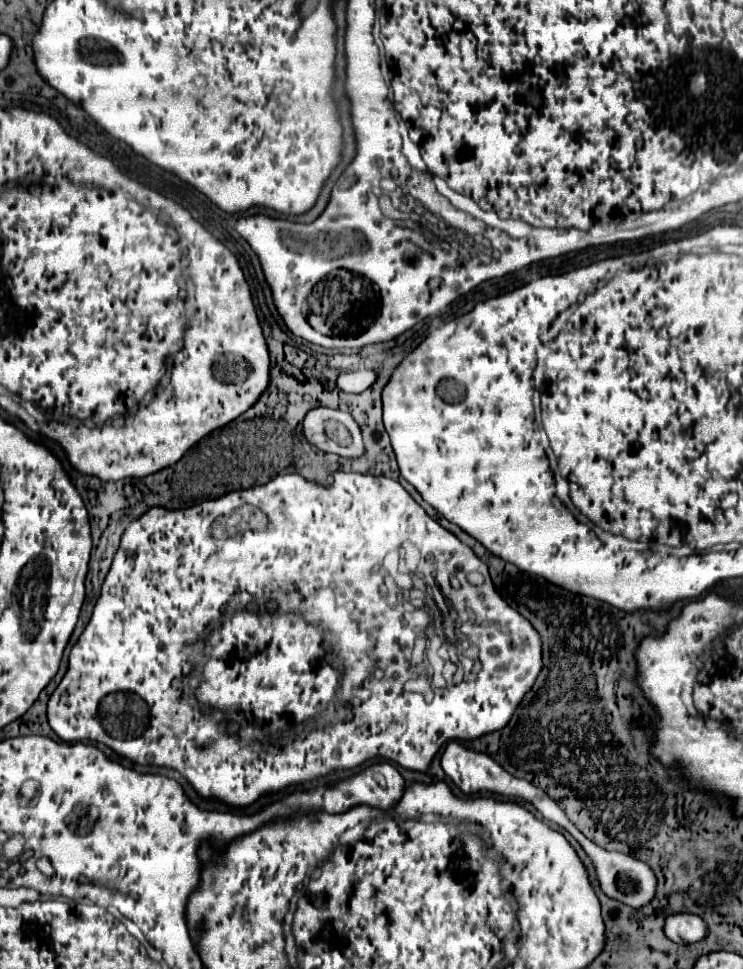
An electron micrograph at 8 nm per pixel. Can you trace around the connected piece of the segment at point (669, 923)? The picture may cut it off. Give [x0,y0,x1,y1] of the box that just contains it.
[664,914,706,944]

